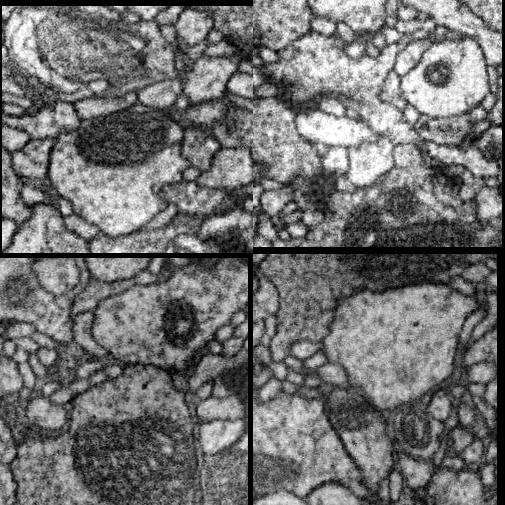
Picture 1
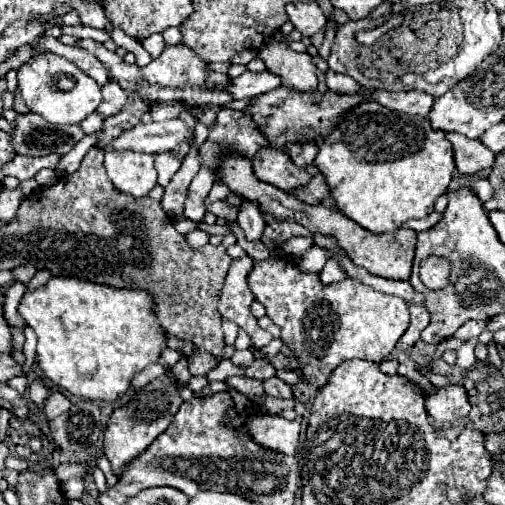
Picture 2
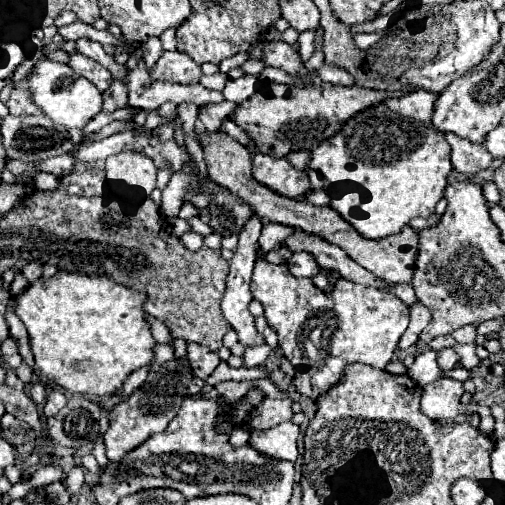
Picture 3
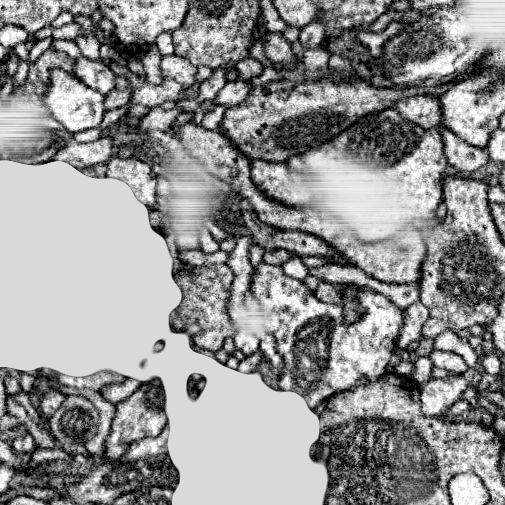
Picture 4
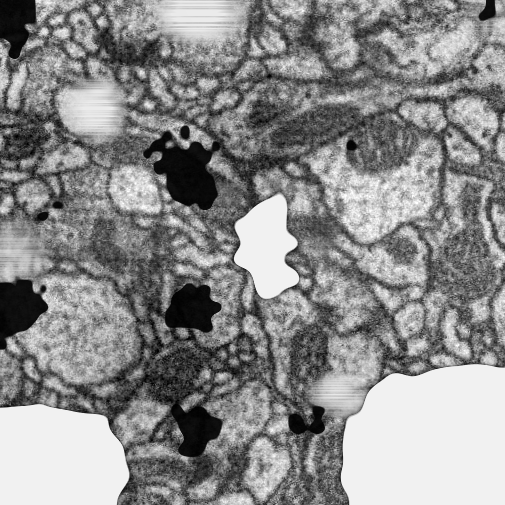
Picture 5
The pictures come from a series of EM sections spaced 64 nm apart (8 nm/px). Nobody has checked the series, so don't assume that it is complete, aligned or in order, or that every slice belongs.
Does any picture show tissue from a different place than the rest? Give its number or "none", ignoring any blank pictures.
none

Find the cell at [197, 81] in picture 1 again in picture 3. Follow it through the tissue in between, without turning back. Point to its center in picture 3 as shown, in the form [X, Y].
[277, 54]

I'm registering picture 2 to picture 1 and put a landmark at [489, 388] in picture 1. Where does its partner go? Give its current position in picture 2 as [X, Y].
[7, 387]

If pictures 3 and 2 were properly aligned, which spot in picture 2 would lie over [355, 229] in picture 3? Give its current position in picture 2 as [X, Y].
[355, 229]

